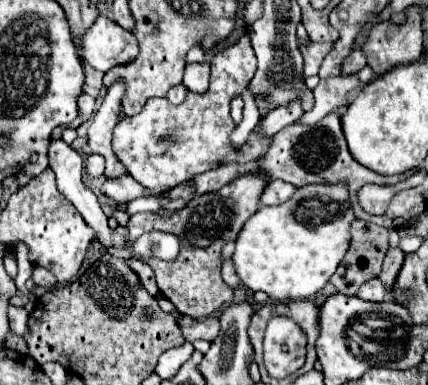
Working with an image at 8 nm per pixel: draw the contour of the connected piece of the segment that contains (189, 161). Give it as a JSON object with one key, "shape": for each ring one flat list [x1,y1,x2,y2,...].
{"shape":[[249,34,211,60,211,84,207,94,187,94,181,106,173,106,169,100,149,100,147,106,131,118,123,118,113,130,113,154,127,166,127,172,153,194,169,192,181,182,191,180,197,174,213,170,229,162,251,162,267,148,269,140,261,136,249,136,241,150,235,150,229,142,229,134,235,130,229,104,235,96,241,96,249,86,257,70,255,54,249,42]]}

